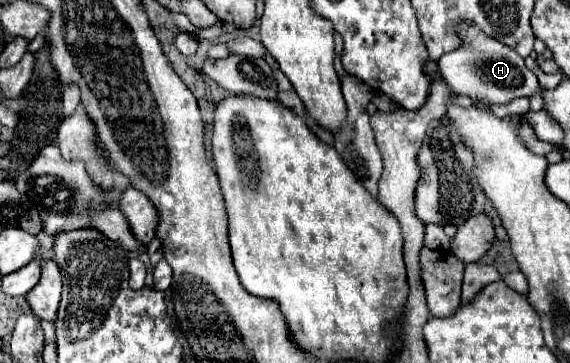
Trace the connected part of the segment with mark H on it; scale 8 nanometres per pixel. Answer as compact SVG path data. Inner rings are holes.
M462 22L460 26L462 26L462 32L468 44L454 52L444 54L438 60L438 70L454 92L462 96L470 96L474 100L492 102L492 104L506 104L518 96L530 98L536 92L540 92L538 78L526 68L524 58L520 58L516 50L504 46L502 42L488 38L486 34L480 34L480 30L476 30L476 26L472 24Z

